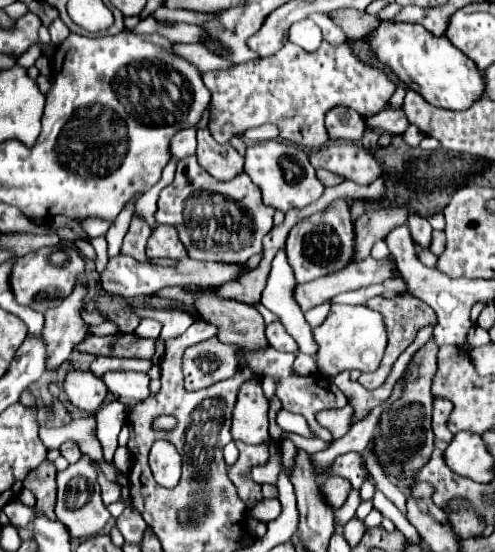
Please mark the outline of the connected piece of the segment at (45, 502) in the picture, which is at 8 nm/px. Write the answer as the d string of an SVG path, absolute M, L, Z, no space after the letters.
M43 460L25 478L25 488L31 490L37 498L35 512L45 514L47 518L53 518L53 502L57 495L56 472L53 462Z

